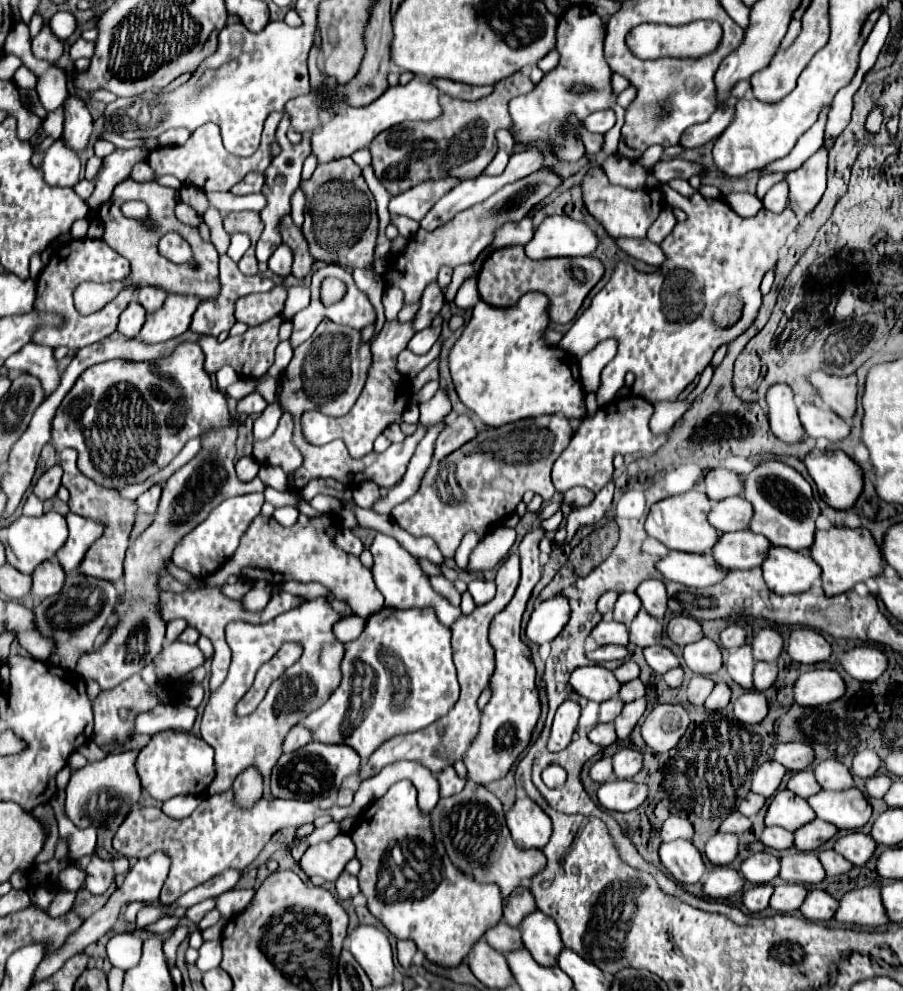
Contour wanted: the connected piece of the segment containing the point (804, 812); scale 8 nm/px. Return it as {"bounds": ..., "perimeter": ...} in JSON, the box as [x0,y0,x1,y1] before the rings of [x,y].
{"bounds":[765,789,815,833],"perimeter":[[[785,789],[785,791],[775,793],[775,797],[767,809],[765,825],[767,827],[777,825],[777,827],[783,827],[793,833],[813,819],[815,819],[815,813],[809,807],[809,803],[805,799],[793,795],[793,791]]]}

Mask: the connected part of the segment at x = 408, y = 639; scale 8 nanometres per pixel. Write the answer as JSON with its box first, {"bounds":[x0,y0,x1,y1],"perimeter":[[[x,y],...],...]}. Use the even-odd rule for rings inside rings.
{"bounds":[301,607,459,759],"perimeter":[[[433,607],[423,609],[381,609],[373,617],[367,619],[367,627],[359,639],[349,641],[345,645],[345,659],[341,663],[343,681],[331,693],[331,697],[307,719],[301,721],[303,727],[313,731],[313,739],[321,743],[343,743],[353,747],[359,757],[367,759],[381,743],[391,739],[393,735],[419,731],[443,715],[459,699],[459,683],[455,675],[455,665],[451,659],[451,631],[441,625]]]}

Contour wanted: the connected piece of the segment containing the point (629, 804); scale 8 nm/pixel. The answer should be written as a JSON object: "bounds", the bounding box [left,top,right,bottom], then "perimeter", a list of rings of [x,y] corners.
{"bounds":[597,779,649,811],"perimeter":[[[611,779],[603,783],[597,791],[597,799],[601,807],[605,807],[607,811],[633,811],[641,807],[647,795],[649,795],[647,785],[623,779]]]}

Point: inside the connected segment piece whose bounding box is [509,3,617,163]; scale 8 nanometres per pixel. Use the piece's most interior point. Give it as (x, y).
(538, 116)

